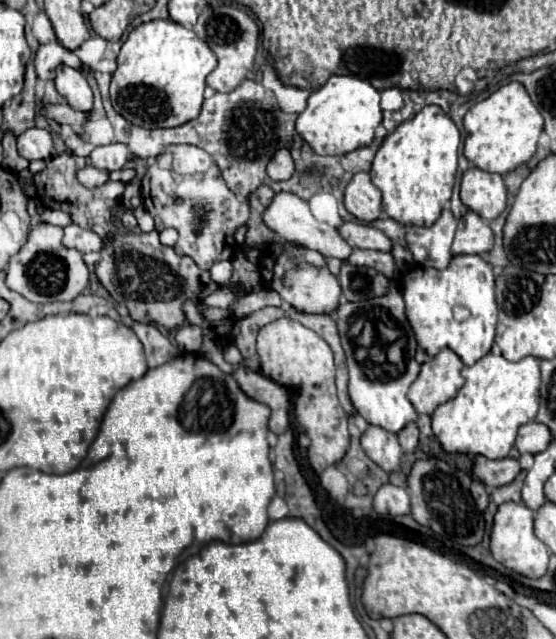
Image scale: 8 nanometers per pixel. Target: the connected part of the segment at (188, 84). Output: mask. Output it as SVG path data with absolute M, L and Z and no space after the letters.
M171 19L141 23L127 35L117 55L117 71L111 79L111 103L119 115L139 127L153 129L183 125L199 115L205 77L215 67L215 53L193 29Z

